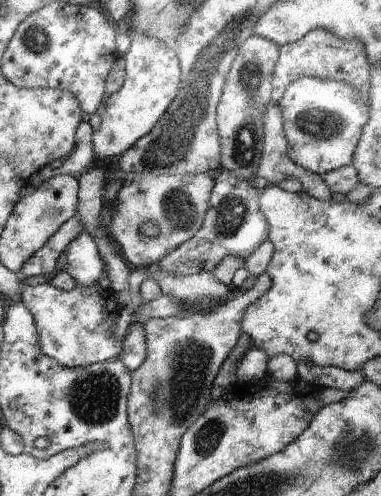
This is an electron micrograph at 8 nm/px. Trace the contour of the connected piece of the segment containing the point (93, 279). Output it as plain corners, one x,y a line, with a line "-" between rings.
88,233
78,235
65,252
66,272
76,281
76,287
91,287
105,278
105,262

